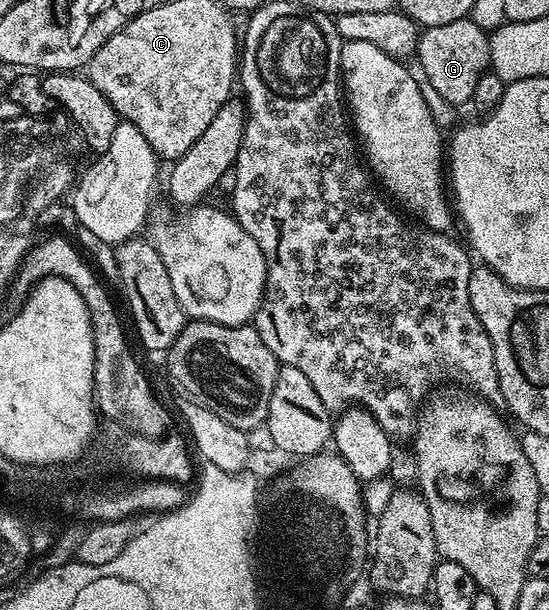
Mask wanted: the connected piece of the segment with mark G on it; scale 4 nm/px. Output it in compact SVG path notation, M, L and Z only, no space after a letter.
M471 18L446 22L442 26L424 28L420 33L420 41L416 43L415 59L420 59L420 68L424 71L423 79L428 79L427 87L437 92L448 104L468 104L474 94L474 86L478 84L478 78L489 71L492 55L488 45L489 33L479 28Z

